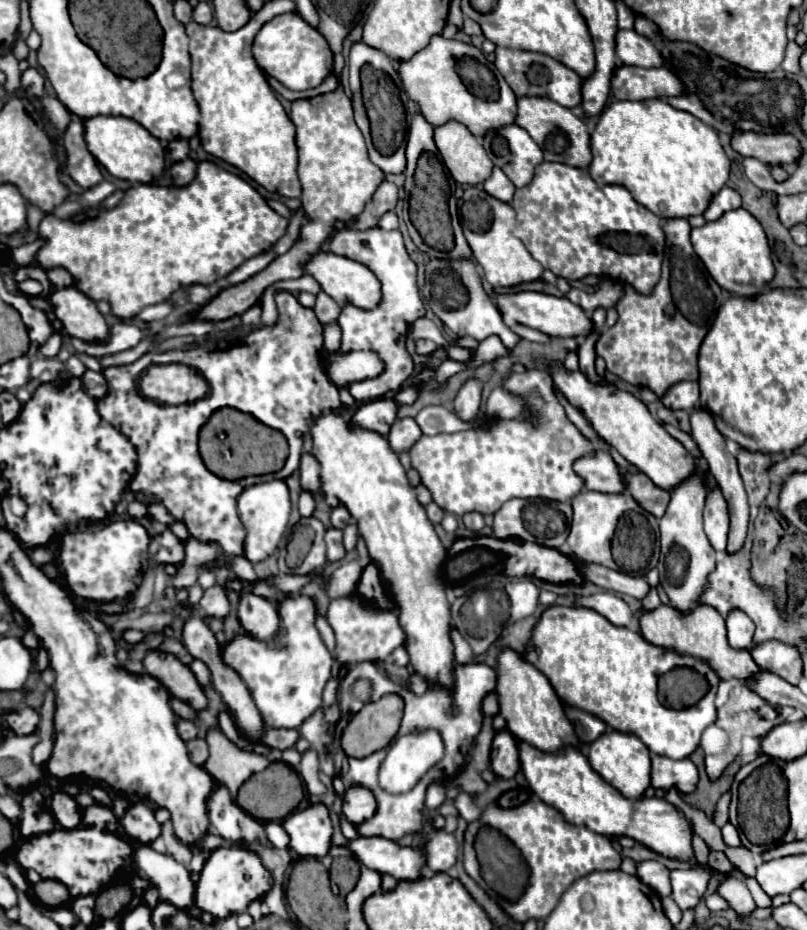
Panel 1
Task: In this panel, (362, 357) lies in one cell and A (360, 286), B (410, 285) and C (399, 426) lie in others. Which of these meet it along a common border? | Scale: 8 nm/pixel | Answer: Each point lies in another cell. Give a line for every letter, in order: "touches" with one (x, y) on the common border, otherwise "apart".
A: apart
B: touches (366, 349)
C: apart

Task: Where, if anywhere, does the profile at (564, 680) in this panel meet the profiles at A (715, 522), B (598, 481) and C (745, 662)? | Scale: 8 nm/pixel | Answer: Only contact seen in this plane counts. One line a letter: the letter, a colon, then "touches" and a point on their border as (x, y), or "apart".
A: apart
B: apart
C: touches (683, 654)

